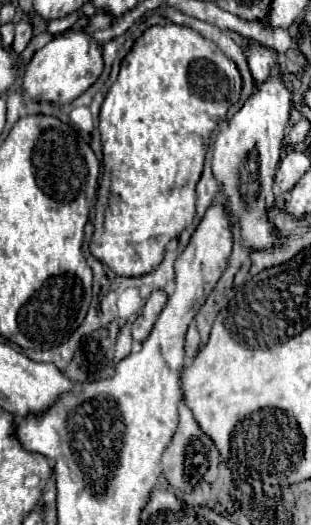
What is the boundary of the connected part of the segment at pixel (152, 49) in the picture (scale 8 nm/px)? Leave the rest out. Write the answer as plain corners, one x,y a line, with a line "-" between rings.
177,24
151,26
151,28
147,28
143,32
143,36
135,42
131,52
123,58
119,78
111,86
111,90
107,92
105,102
101,106
101,114
99,114
103,162
97,194
97,200
99,201
95,205
93,220
93,238
91,238
91,244
89,244
91,254
97,260
101,260
103,264
107,264
115,274
135,278
135,276
143,276
143,274
153,272
163,260
163,252
165,252
167,242
177,238
185,230
185,226
189,226
193,222
193,218
195,218
195,186
197,186
201,178
203,160
205,160
205,152
207,152
207,146
209,146
209,136
215,130
215,126
221,120
225,120
225,116
227,116
227,110
229,110
227,98
239,98
239,94
241,94
241,74
239,74
237,66
217,46
213,46
213,42
209,46
209,40
205,40
203,36
199,36
197,32
193,32
187,26
177,26

